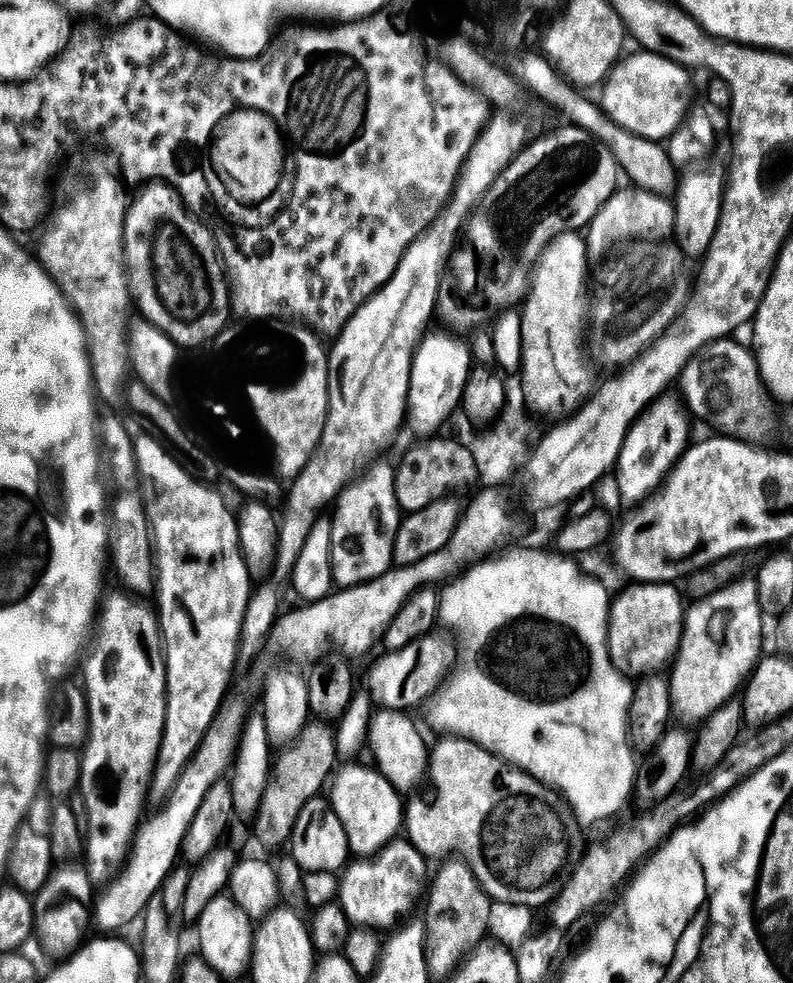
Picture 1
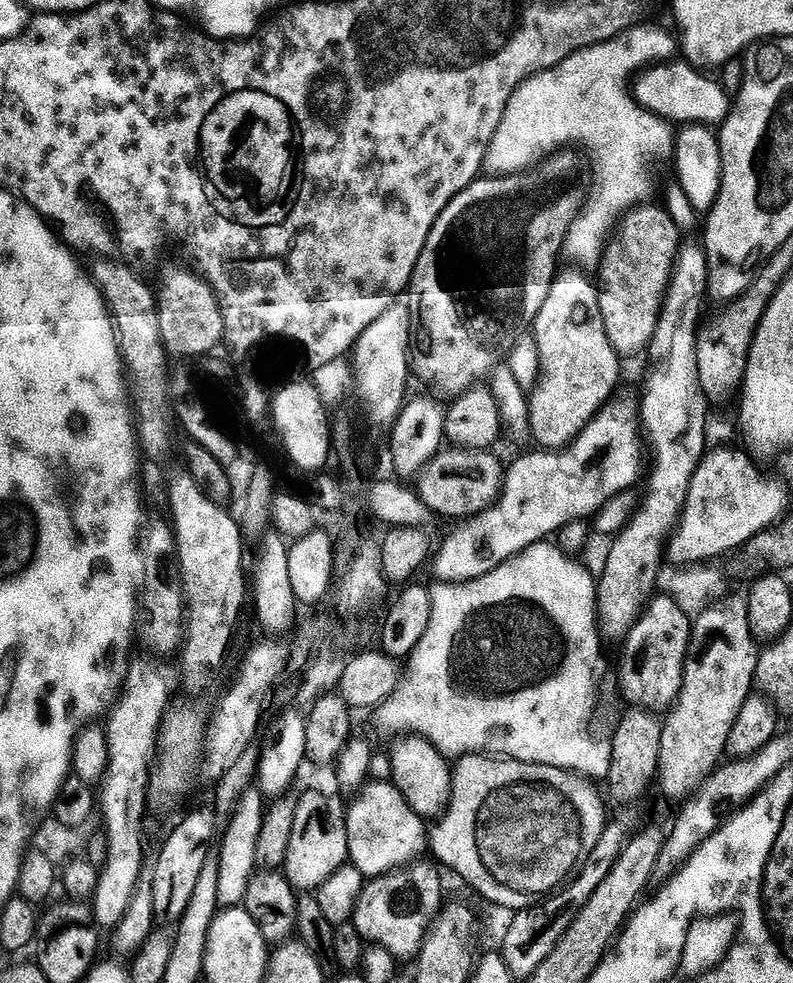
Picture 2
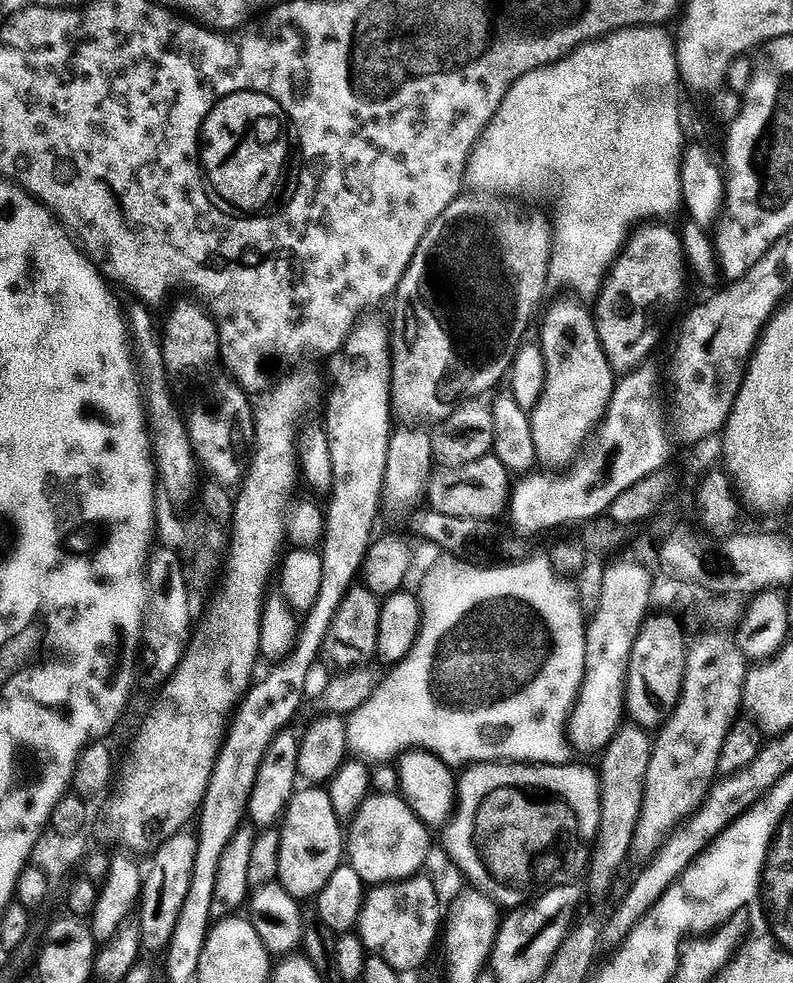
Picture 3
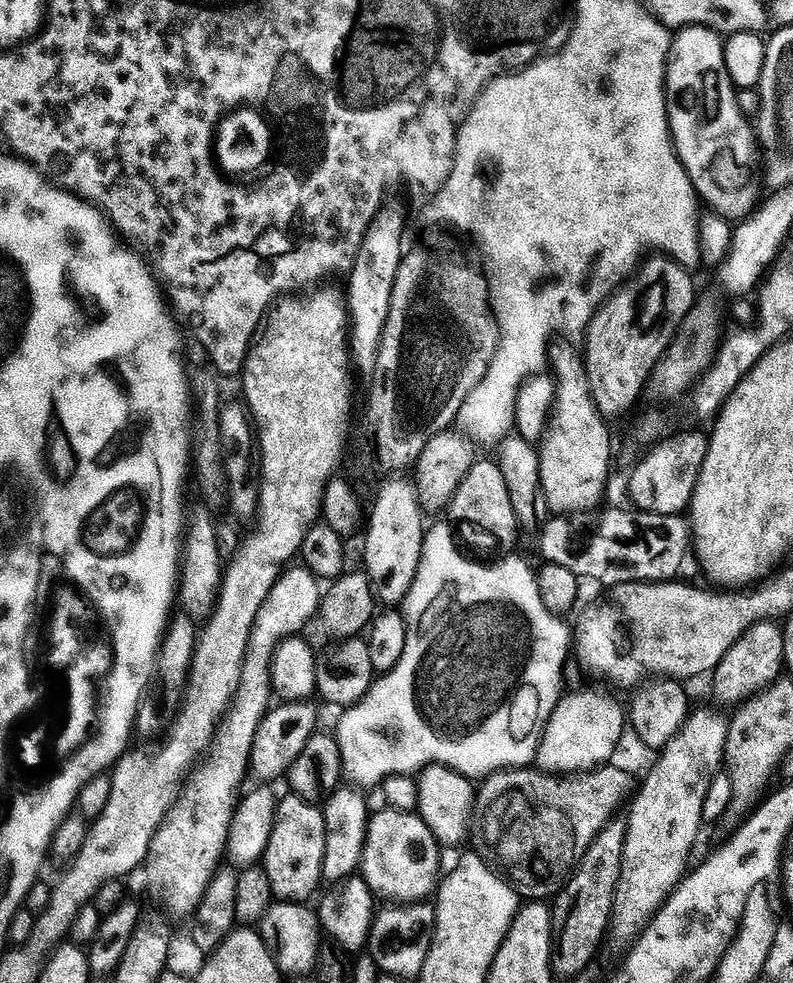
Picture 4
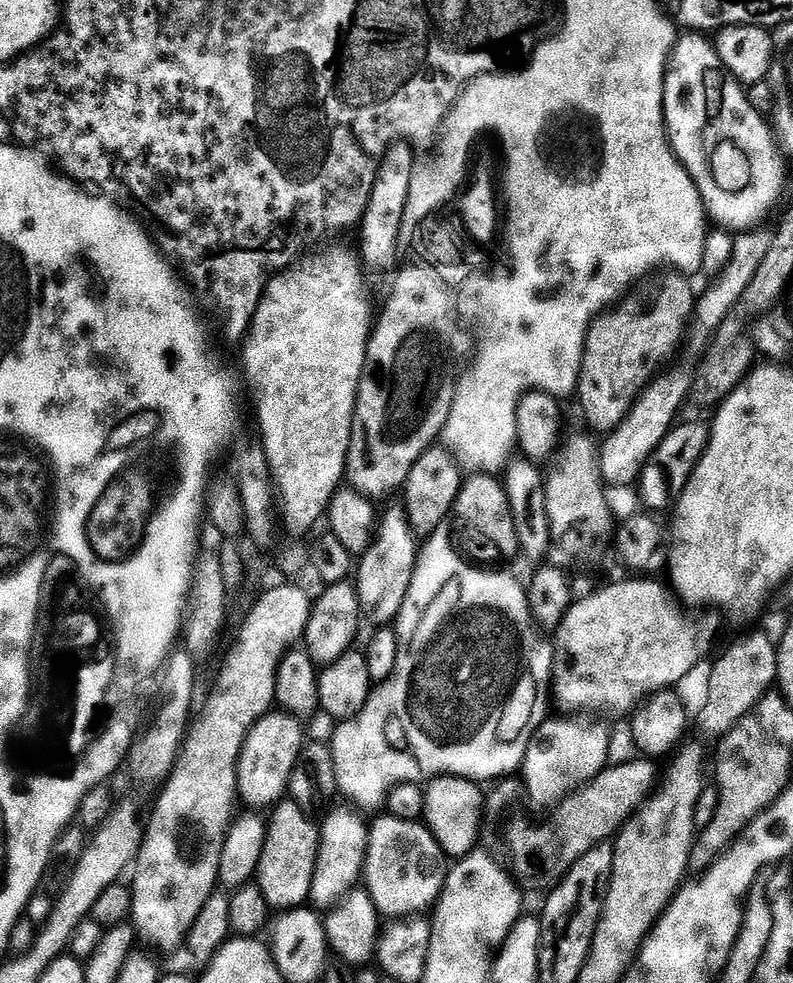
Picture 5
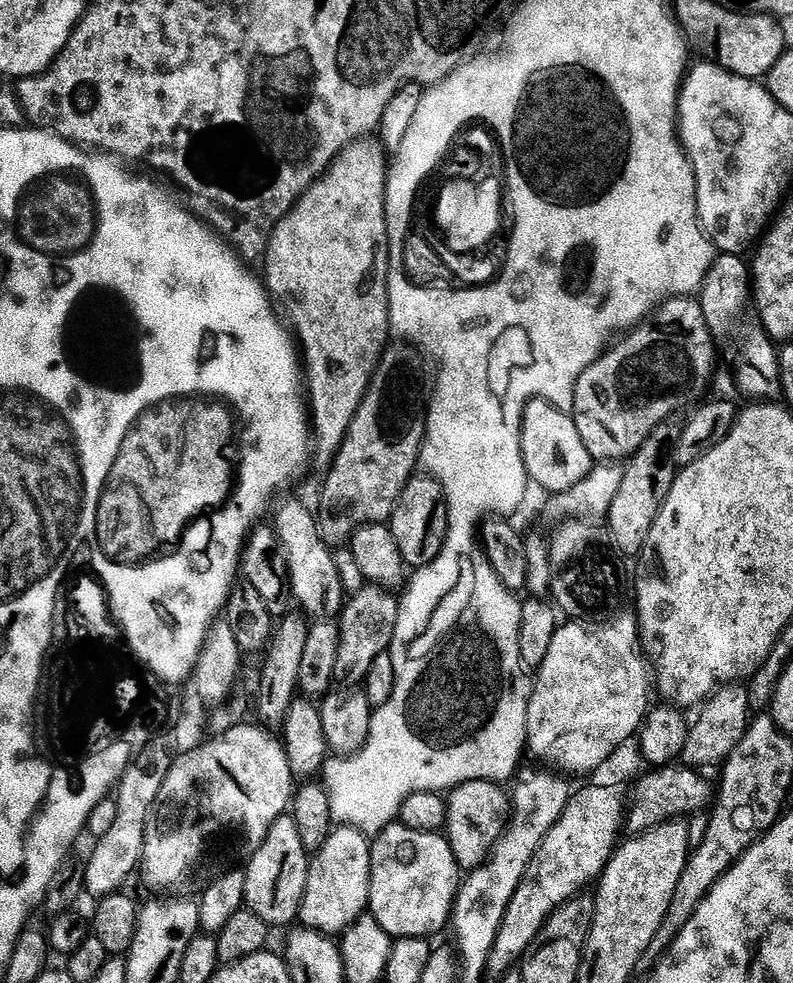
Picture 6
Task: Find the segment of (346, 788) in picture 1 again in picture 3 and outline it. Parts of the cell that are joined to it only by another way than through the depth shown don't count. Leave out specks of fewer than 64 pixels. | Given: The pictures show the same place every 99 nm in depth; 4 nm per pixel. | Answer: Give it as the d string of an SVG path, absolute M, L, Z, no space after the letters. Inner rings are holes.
M369 795L350 827L352 836L350 832L346 840L346 856L365 885L395 884L397 880L409 880L425 871L424 863L432 848L428 841L430 829L416 817L408 801L399 795Z

